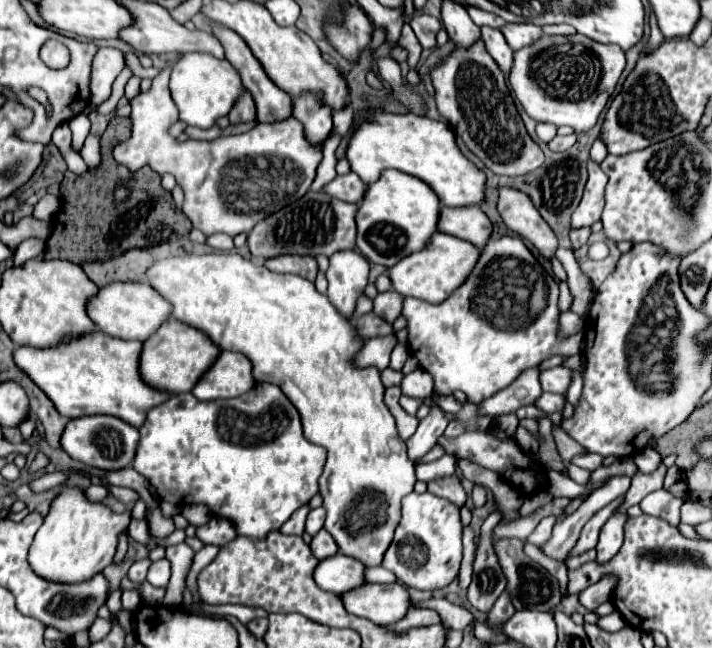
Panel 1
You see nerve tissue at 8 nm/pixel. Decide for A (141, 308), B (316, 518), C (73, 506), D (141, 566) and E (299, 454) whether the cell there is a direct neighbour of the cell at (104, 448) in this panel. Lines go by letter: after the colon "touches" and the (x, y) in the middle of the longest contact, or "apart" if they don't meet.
A: apart
B: apart
C: apart
D: apart
E: touches (137, 447)

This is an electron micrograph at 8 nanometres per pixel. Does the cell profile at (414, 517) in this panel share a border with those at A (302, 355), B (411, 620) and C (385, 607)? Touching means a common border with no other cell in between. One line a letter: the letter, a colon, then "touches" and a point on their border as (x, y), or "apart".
A: touches (396, 526)
B: apart
C: touches (401, 582)

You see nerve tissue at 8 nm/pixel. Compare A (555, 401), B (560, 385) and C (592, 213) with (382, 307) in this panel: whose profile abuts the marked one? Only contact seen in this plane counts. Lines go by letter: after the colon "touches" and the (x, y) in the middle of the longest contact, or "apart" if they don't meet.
A: apart
B: apart
C: apart

